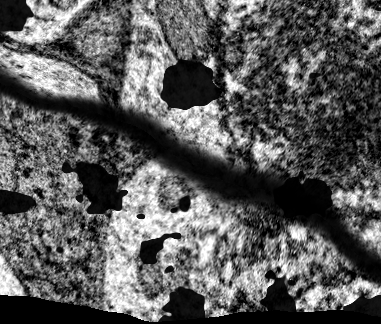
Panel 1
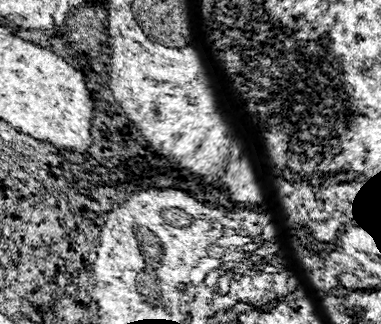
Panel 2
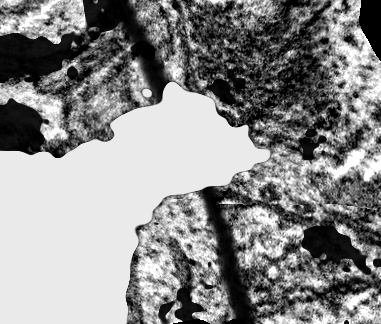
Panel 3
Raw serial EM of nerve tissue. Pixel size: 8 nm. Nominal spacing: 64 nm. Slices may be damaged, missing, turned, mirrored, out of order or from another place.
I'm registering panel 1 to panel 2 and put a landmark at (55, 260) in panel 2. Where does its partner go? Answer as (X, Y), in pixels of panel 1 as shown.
(69, 214)

